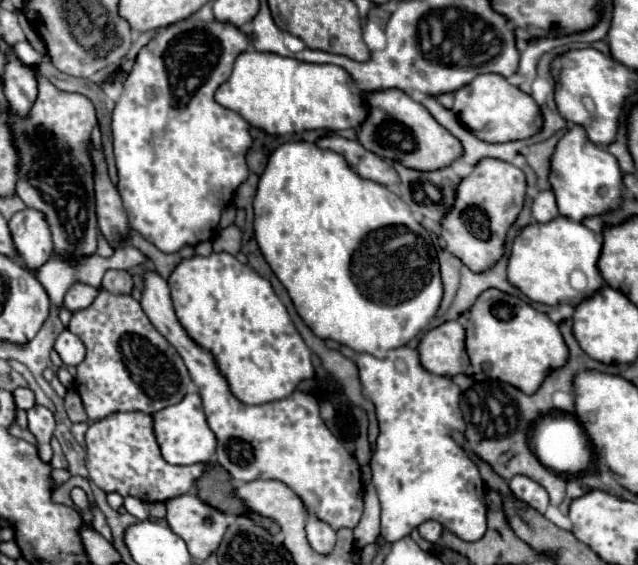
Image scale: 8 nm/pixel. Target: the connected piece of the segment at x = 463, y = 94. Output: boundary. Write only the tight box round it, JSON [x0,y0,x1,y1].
[453,73,543,143]

